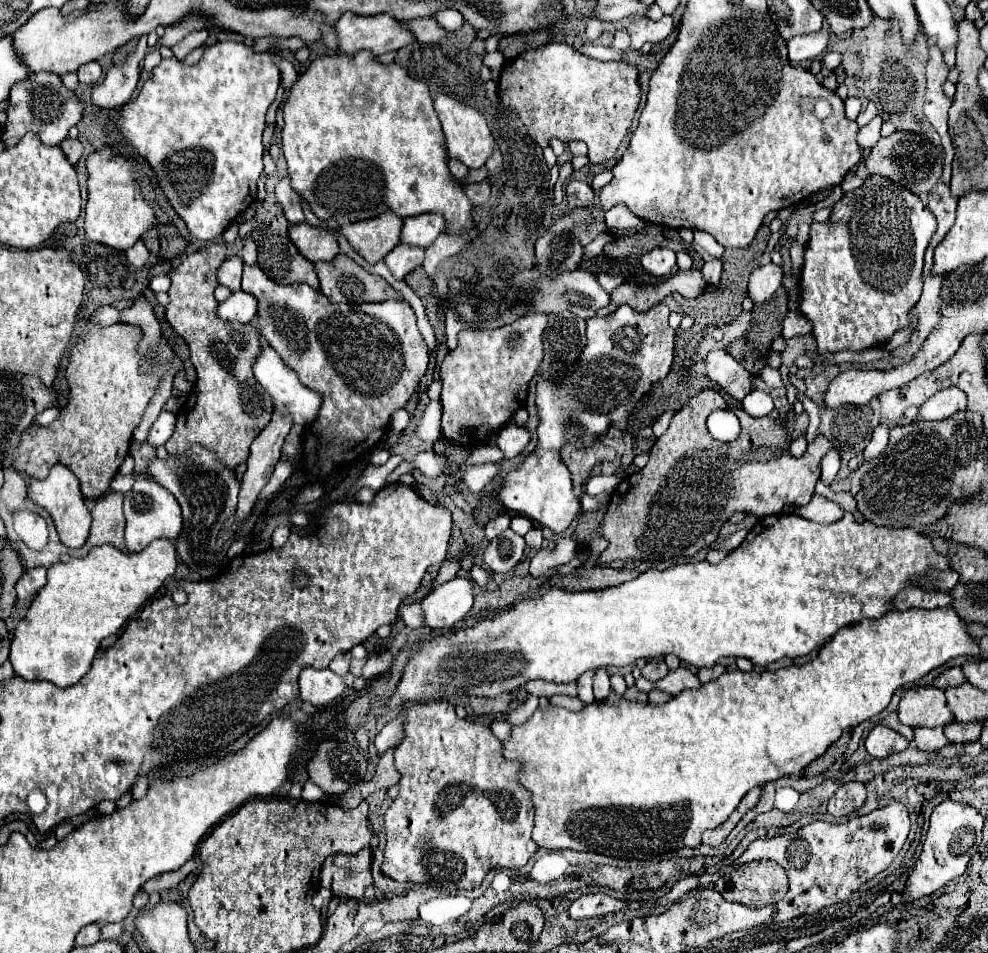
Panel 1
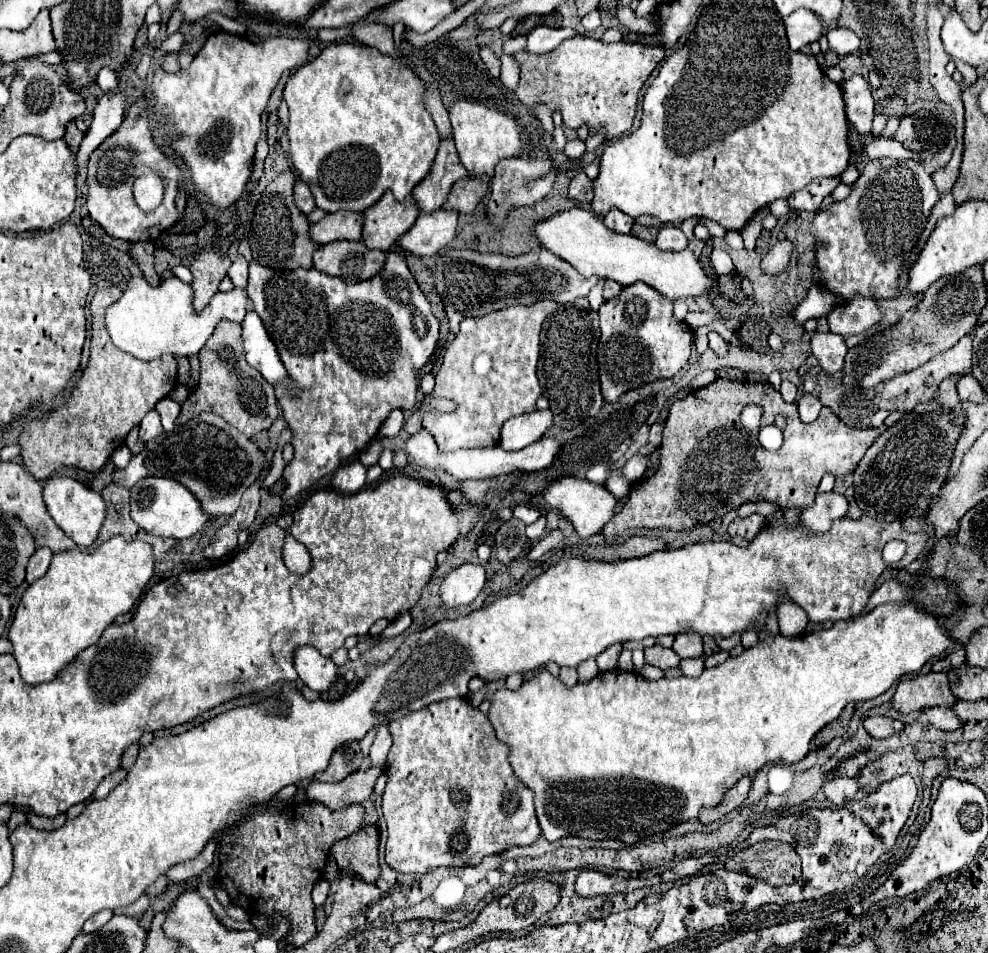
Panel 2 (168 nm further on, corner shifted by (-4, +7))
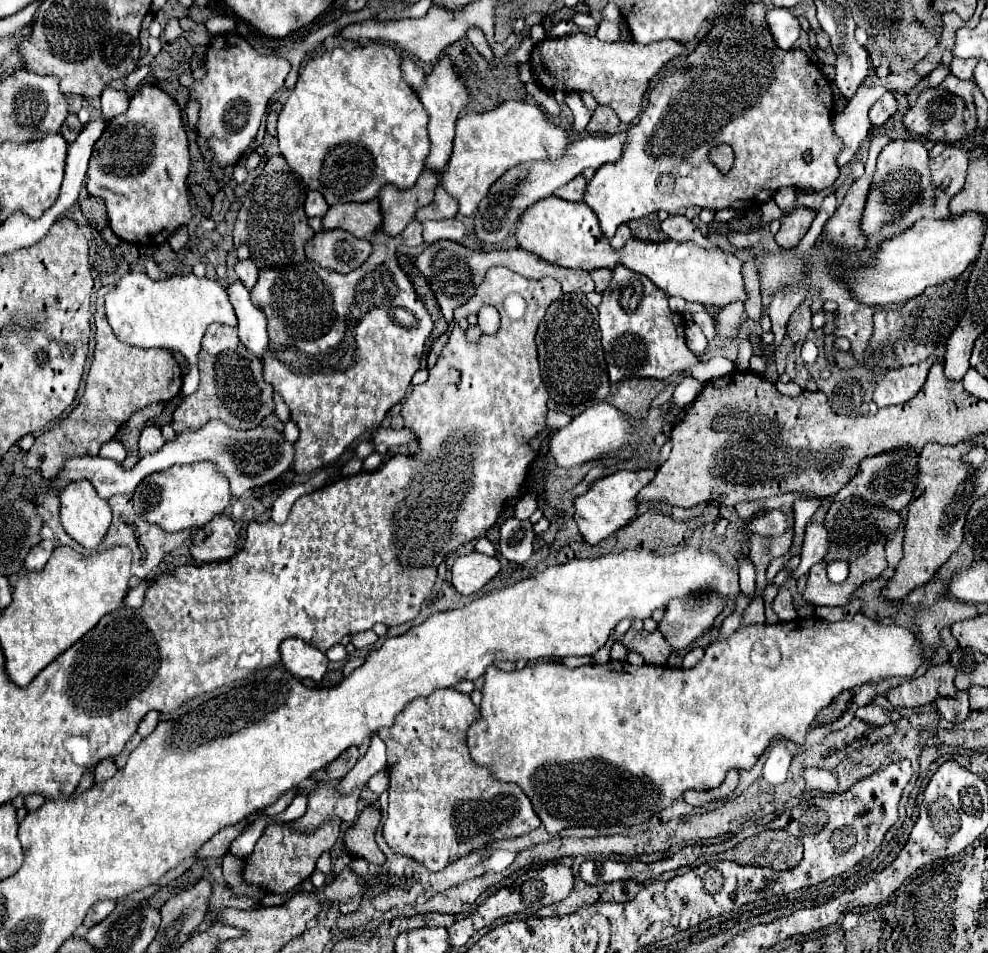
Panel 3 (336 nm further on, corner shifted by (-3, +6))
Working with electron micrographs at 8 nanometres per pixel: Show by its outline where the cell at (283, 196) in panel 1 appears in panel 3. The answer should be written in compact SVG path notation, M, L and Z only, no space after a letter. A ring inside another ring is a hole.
M313 191L307 193L307 199L305 199L307 217L323 217L327 213L327 209L329 209L329 205L323 201L321 193L313 193Z

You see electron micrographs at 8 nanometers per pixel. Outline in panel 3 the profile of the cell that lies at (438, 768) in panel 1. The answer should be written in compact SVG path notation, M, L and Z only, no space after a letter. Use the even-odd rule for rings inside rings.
M439 689L429 697L411 701L391 727L377 731L387 745L391 779L383 837L395 853L421 863L431 873L483 845L527 835L541 825L519 785L499 781L487 767L471 759L467 731L477 719L479 709L469 695Z

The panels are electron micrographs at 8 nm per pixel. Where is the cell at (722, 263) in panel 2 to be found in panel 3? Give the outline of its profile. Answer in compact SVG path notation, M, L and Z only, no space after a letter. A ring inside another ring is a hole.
M673 215L673 219L665 219L661 223L661 231L673 239L673 241L693 241L707 251L719 249L712 244L705 236L701 235L701 231L697 229L697 225L693 221L689 221L685 215Z

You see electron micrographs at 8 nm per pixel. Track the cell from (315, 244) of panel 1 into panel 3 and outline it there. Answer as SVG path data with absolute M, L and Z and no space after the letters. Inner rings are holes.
M377 199L363 205L333 205L323 217L323 231L341 229L359 239L371 237L381 225Z

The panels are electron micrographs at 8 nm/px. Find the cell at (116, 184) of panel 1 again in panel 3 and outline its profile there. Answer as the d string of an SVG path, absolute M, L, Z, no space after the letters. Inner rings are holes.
M143 85L129 101L129 111L125 115L113 117L103 131L101 139L95 143L89 173L87 173L87 193L91 197L103 199L107 207L109 227L113 233L129 243L141 247L155 247L157 237L161 235L161 243L169 239L173 231L187 225L191 219L189 207L189 191L185 187L189 175L189 151L187 137L181 125L181 113L175 101L153 85Z

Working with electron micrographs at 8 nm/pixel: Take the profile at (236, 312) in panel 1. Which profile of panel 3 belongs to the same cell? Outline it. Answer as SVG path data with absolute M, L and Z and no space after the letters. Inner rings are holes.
M143 271L127 273L117 287L107 293L105 313L121 343L139 349L171 349L187 357L190 371L183 377L181 392L184 397L194 393L199 386L197 355L205 329L211 323L235 325L237 321L227 289L217 281L199 279L195 275L173 275L163 281L151 281Z

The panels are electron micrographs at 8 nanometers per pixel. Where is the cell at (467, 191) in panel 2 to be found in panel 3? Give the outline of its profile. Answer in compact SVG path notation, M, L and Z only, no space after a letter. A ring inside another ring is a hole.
M439 185L435 189L435 199L431 205L427 207L421 207L417 211L417 219L423 221L423 219L451 219L459 213L459 205L457 205L457 199L451 197L443 185Z

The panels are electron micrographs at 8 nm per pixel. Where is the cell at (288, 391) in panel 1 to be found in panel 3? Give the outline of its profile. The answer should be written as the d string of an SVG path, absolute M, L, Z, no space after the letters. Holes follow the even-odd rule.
M235 281L227 287L229 301L235 307L237 313L237 329L241 343L257 357L263 359L263 355L269 349L269 337L267 337L267 319L265 313L255 307L249 299L249 291L243 287L241 281Z

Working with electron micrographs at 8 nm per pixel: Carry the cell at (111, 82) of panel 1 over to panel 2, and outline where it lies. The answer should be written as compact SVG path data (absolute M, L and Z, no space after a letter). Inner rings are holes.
M122 92L104 94L104 96L98 98L98 104L94 108L92 124L84 134L80 150L76 152L78 174L88 164L88 158L94 152L94 148L100 146L102 140L108 138L116 128L120 128L120 124L124 120L124 108L126 108L126 96Z

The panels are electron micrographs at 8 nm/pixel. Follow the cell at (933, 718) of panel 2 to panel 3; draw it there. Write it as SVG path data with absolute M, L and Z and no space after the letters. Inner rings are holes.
M967 691L965 693L957 693L955 697L941 697L935 701L935 707L939 711L939 715L951 723L959 723L963 721L971 709L969 709L969 701L967 701Z

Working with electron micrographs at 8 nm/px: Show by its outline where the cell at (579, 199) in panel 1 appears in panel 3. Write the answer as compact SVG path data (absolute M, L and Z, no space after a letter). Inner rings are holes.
M583 175L575 177L573 181L569 181L567 185L561 185L559 189L555 189L555 197L561 197L565 201L583 201L583 193L585 193L587 181Z

